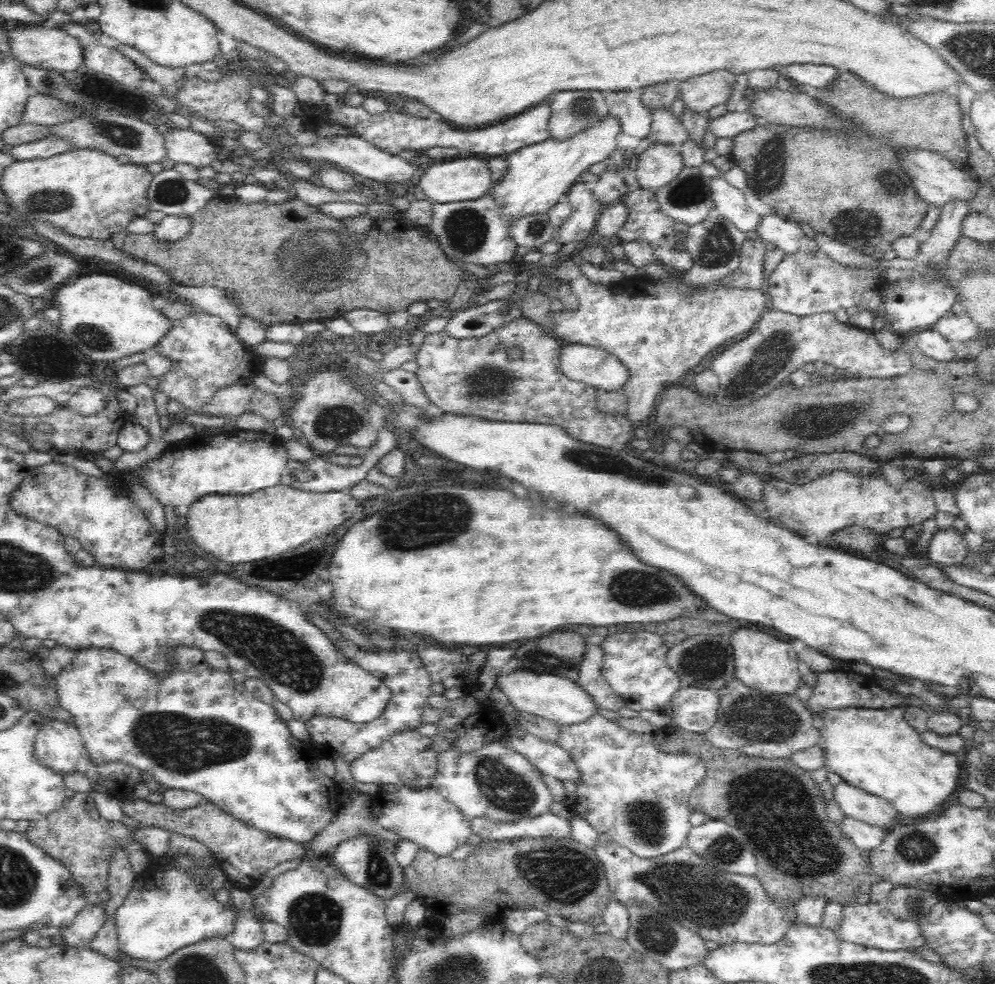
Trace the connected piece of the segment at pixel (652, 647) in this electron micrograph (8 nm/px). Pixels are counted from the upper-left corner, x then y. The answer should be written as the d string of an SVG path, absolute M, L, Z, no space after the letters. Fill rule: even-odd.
M640 630L634 634L618 632L607 636L602 642L604 662L602 676L609 682L610 690L624 700L625 707L633 711L661 712L671 696L680 687L680 679L666 662L668 647L664 645L661 631L658 634Z

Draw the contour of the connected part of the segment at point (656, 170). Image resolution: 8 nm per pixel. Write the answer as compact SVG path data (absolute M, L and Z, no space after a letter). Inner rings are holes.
M656 144L642 153L636 166L635 186L656 192L670 184L682 170L681 155L664 144Z

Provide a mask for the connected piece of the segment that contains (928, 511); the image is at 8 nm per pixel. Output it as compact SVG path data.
M846 470L828 473L803 485L790 484L766 476L762 484L761 498L766 508L764 516L804 537L815 546L847 526L866 528L879 536L886 536L894 528L904 529L906 526L934 519L934 515L939 511L933 489L926 480L907 479L896 488L883 476L858 479Z

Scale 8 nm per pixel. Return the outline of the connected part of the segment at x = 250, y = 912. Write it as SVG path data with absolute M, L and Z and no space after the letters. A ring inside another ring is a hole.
M254 908L237 910L234 930L229 939L238 950L252 950L263 941L262 921Z

